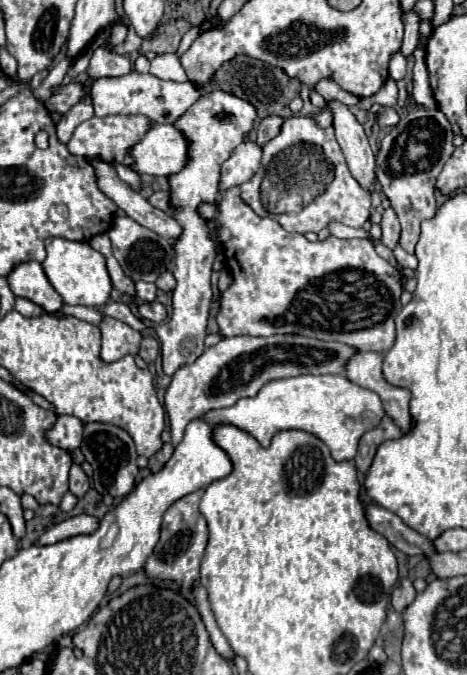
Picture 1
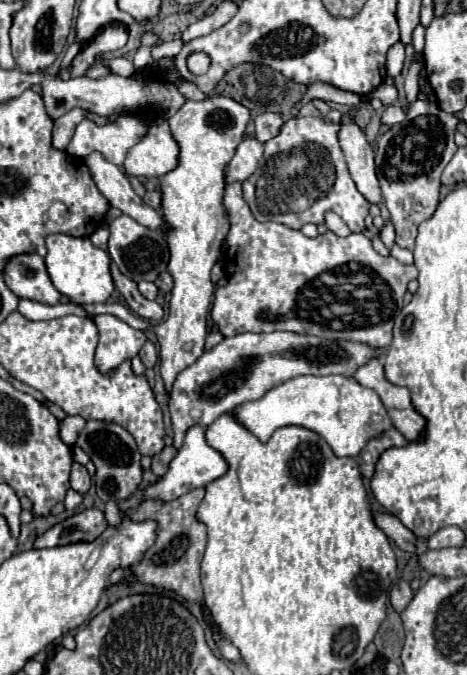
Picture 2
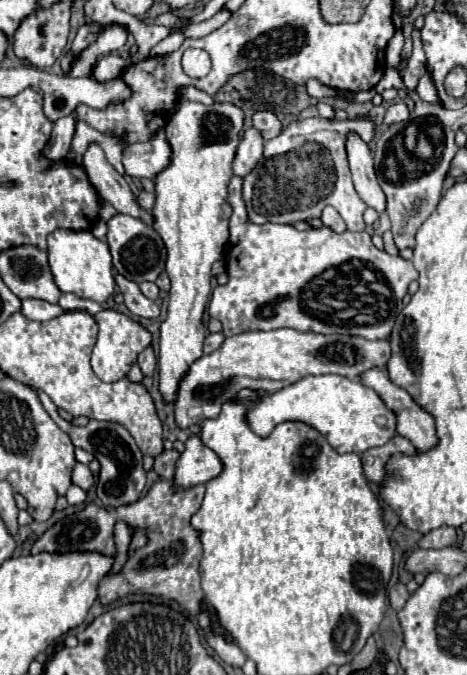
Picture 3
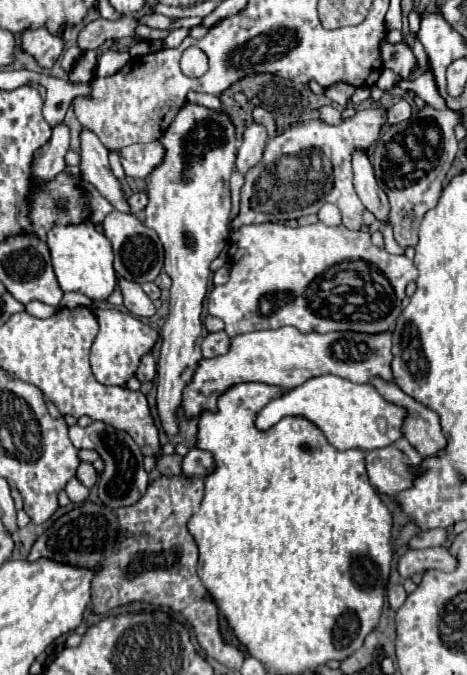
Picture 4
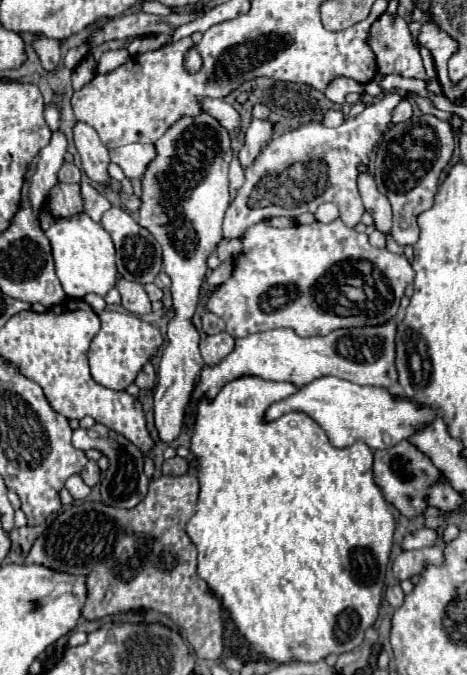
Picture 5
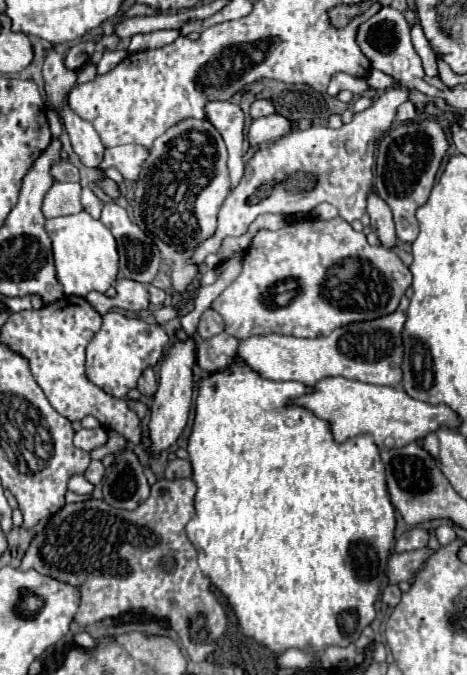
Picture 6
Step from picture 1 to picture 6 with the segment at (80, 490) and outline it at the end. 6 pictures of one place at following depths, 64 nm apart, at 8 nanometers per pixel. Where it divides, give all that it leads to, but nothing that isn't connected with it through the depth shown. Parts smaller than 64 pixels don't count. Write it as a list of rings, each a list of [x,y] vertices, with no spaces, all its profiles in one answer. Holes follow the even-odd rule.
[[[90,462],[90,466],[86,468],[86,472],[84,472],[84,476],[86,476],[86,480],[90,482],[90,484],[98,484],[100,480],[102,480],[102,476],[104,476],[104,466],[102,466],[102,462]]]

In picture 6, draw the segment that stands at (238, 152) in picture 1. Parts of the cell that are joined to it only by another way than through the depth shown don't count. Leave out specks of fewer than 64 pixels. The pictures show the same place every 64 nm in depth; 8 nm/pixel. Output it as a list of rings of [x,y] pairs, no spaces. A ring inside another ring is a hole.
[[[272,114],[272,116],[264,116],[264,118],[252,120],[252,124],[248,128],[250,148],[258,148],[264,142],[272,142],[274,138],[280,138],[280,136],[288,134],[290,126],[292,124],[280,114]]]

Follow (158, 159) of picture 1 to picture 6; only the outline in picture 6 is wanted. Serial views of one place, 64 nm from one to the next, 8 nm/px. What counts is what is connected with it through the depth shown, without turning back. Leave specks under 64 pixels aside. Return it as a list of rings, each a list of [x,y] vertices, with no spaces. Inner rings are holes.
[[[140,144],[114,146],[114,148],[106,148],[104,162],[100,168],[106,170],[110,166],[116,166],[126,180],[136,180],[146,158],[148,158],[148,148],[144,148]]]

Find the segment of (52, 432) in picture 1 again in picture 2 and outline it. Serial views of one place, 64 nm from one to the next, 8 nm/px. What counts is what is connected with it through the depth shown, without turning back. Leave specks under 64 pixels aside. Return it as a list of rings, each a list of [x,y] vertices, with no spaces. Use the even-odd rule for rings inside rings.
[[[66,416],[60,424],[60,438],[68,446],[74,446],[76,440],[78,440],[78,434],[82,430],[82,424],[84,424],[84,420],[80,416]]]

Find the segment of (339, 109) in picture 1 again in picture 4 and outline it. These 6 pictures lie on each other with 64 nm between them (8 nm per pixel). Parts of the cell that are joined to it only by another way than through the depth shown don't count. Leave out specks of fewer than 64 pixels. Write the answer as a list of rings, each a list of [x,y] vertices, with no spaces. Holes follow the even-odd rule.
[[[354,150],[354,154],[352,154],[352,170],[354,170],[354,188],[356,188],[356,194],[362,200],[362,204],[380,222],[388,222],[388,212],[390,212],[388,198],[386,198],[384,190],[376,184],[372,164],[370,164],[364,150]]]

